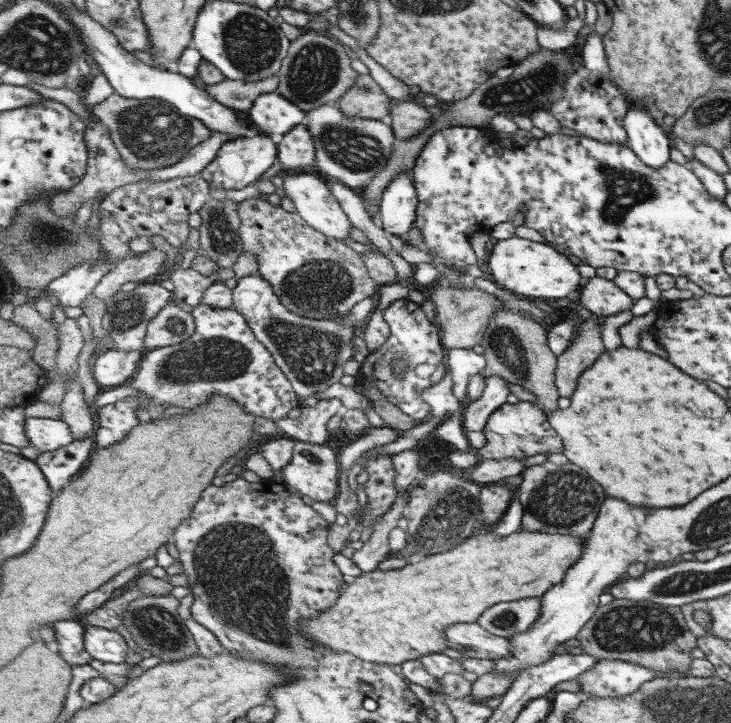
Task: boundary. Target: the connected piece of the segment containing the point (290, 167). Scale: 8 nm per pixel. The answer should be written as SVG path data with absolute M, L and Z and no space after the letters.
M306 124L295 125L283 135L278 144L278 160L282 163L280 174L298 172L300 168L315 168L316 144Z

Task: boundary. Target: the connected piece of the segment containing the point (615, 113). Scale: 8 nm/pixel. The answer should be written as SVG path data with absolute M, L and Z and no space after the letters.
M584 66L569 75L565 91L565 98L554 102L549 110L562 122L562 126L604 143L629 145L630 137L623 122L631 103L627 102L626 94L612 81L611 74L598 73Z

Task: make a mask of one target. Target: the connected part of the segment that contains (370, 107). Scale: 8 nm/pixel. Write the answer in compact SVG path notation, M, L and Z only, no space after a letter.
M370 75L360 77L357 84L340 99L340 109L346 116L388 120L393 99Z

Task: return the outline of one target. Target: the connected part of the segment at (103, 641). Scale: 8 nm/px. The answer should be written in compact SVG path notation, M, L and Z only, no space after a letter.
M100 626L86 627L86 649L92 658L103 662L121 664L128 657L129 643L121 636L119 631Z

